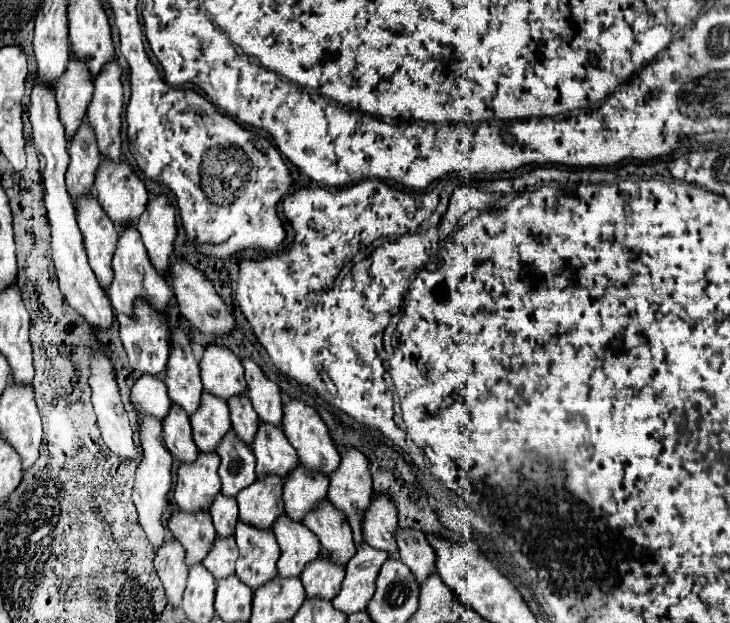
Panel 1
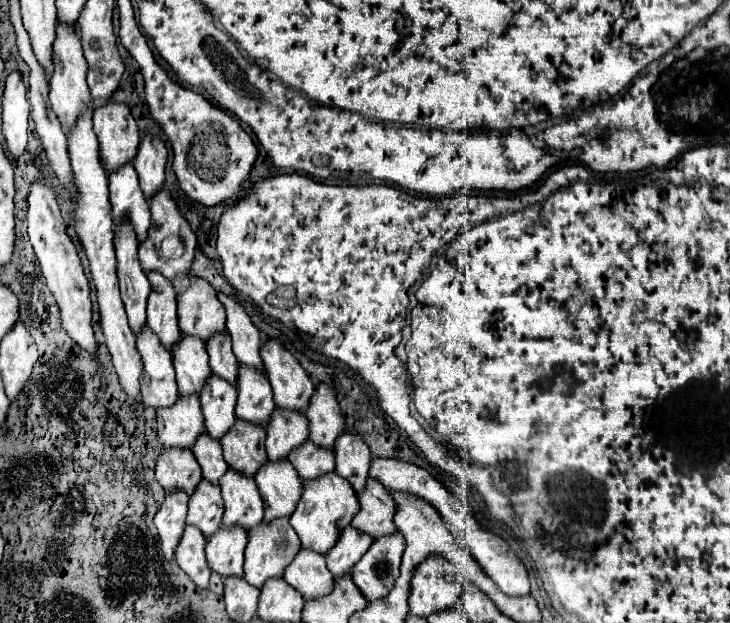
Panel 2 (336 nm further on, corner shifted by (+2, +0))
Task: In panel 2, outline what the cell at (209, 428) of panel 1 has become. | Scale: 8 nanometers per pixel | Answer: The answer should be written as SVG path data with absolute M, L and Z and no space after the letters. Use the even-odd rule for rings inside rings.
M184 336L172 356L180 396L200 396L206 380L212 374L206 344L202 340L188 340L188 336Z

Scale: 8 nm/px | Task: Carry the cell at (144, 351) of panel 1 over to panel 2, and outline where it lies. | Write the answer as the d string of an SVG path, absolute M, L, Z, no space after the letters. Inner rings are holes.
M120 224L120 228L114 228L114 246L116 246L122 302L126 306L132 332L140 334L146 328L146 302L152 286L148 276L140 268L138 242L128 224Z

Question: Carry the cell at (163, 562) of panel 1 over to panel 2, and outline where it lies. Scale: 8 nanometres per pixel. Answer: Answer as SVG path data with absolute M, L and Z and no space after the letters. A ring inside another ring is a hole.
M172 492L172 496L166 494L166 500L162 502L158 514L154 516L154 524L158 528L160 540L162 540L162 552L166 560L174 558L174 550L184 534L184 520L188 510L188 496L182 492Z

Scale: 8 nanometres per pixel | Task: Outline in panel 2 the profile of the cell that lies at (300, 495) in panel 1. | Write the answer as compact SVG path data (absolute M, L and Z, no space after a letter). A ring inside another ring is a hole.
M276 408L266 434L268 458L280 462L308 440L308 420L306 416L292 416L292 412L280 412L280 408Z

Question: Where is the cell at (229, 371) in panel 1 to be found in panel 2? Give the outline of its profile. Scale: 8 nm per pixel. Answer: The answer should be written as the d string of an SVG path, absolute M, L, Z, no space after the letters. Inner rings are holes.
M190 276L190 288L178 296L178 324L180 324L180 330L184 334L200 338L202 342L208 342L216 334L228 334L224 306L218 300L214 288L206 280Z

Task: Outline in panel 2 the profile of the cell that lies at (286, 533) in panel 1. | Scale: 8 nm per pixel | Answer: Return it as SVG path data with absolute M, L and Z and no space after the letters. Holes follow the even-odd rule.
M284 460L284 464L268 462L268 468L262 466L256 474L256 484L266 508L264 524L292 516L302 498L302 480L288 460Z

